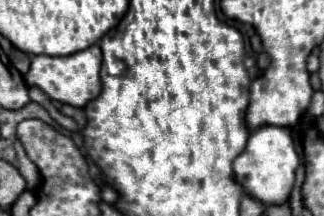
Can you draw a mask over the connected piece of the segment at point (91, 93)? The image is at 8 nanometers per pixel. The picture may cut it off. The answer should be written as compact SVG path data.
M92 45L84 51L78 51L68 57L48 57L36 55L24 81L28 87L40 87L50 99L68 103L74 107L84 107L88 101L100 95L100 67L102 67L102 51L98 45Z

